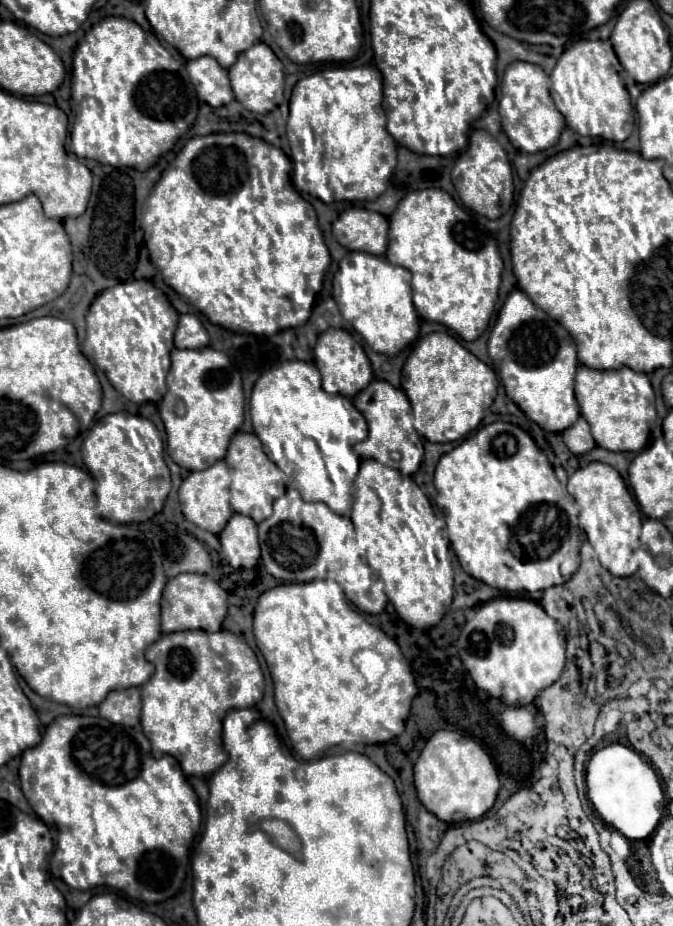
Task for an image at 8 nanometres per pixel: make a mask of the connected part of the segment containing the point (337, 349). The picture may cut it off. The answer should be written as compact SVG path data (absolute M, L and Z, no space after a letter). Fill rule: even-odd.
M328 328L318 336L318 344L314 348L314 364L322 374L322 388L328 394L342 394L350 398L364 390L364 386L368 386L368 382L372 380L372 366L364 348L348 330L342 328Z

